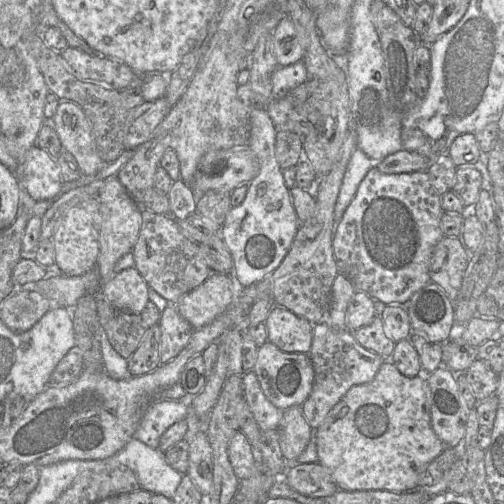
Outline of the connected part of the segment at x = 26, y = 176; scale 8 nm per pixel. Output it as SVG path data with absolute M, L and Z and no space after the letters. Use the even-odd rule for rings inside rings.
M37 145L26 151L23 162L13 172L24 193L33 201L53 199L63 184L56 159Z

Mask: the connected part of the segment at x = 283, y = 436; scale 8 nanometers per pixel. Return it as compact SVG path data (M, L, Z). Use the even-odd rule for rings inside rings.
M301 405L284 410L279 431L283 456L288 462L296 461L307 447L312 431Z

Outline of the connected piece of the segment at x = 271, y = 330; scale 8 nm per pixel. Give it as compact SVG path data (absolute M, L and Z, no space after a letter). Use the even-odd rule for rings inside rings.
M275 305L265 320L268 341L289 353L309 354L314 325L289 309Z

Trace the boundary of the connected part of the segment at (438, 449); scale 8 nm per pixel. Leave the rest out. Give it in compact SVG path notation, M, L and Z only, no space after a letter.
M385 360L373 380L352 386L317 428L317 453L339 490L416 490L422 473L445 449L431 426L425 376L404 376Z

